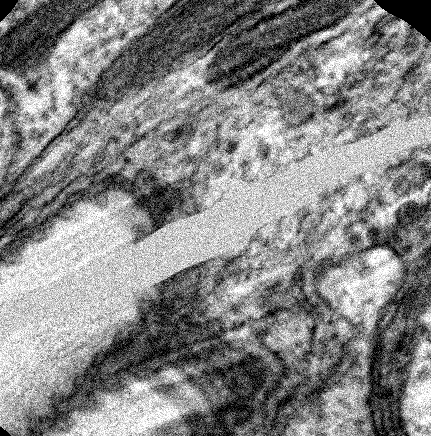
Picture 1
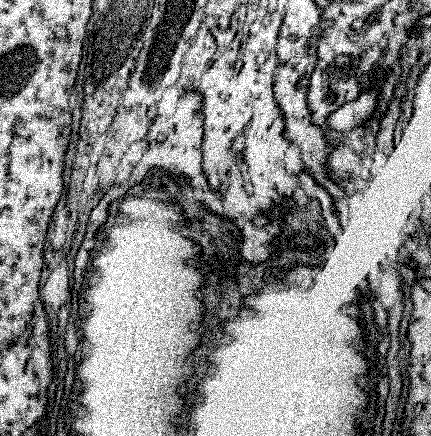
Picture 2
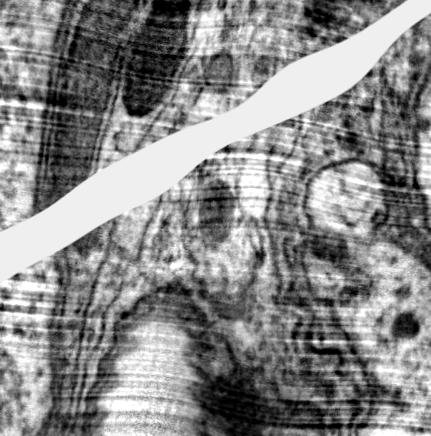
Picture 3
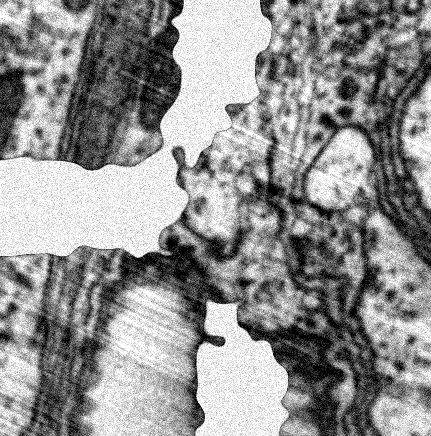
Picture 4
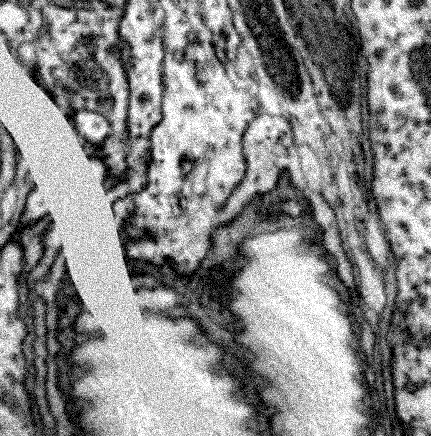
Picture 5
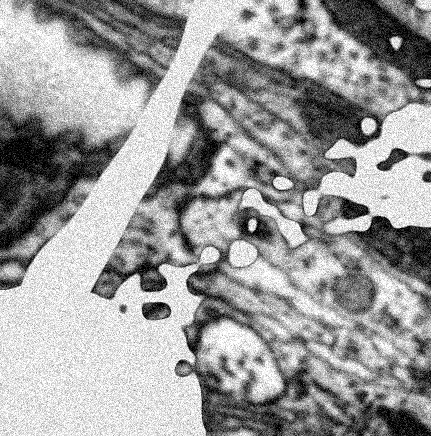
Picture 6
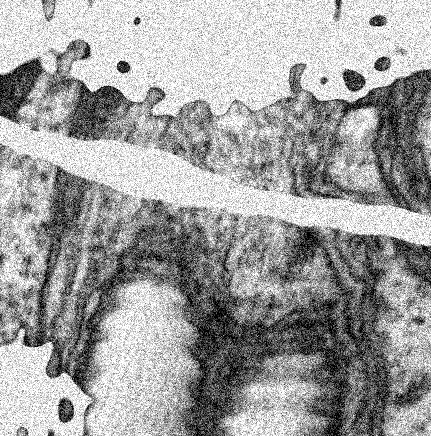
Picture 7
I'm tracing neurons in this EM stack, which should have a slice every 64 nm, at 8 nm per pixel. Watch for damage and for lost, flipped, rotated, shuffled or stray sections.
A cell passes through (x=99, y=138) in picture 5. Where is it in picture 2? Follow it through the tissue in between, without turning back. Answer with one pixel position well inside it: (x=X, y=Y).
(x=350, y=114)

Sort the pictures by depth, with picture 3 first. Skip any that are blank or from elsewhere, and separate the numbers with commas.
3, 6, 4, 1, 7, 5, 2

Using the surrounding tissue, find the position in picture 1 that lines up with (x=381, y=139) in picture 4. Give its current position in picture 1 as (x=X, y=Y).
(x=409, y=286)

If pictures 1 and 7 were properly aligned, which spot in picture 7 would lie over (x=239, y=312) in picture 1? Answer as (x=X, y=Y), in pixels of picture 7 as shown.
(x=261, y=299)

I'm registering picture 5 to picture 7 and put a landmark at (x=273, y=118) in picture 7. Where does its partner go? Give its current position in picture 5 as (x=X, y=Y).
(x=181, y=110)

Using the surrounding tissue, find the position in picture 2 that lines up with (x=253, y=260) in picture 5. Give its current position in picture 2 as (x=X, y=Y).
(x=170, y=253)

